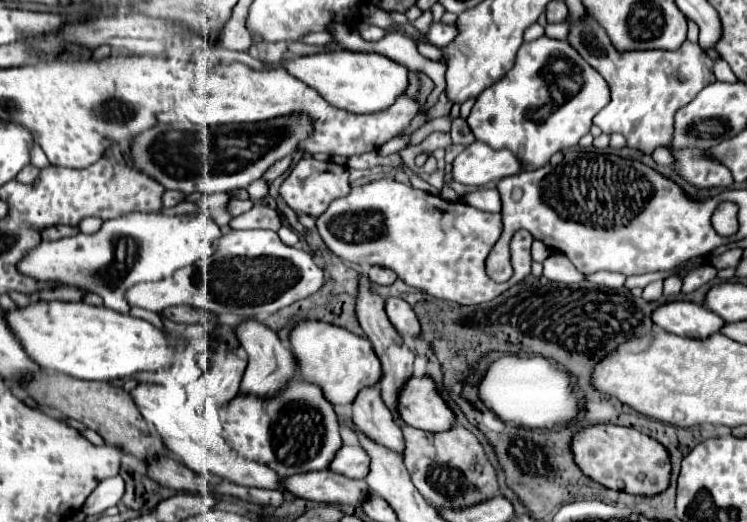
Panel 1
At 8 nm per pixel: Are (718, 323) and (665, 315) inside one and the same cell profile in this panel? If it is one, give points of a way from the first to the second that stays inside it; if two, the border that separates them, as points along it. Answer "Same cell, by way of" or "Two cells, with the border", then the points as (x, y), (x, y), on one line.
Same cell, by way of (684, 307)

